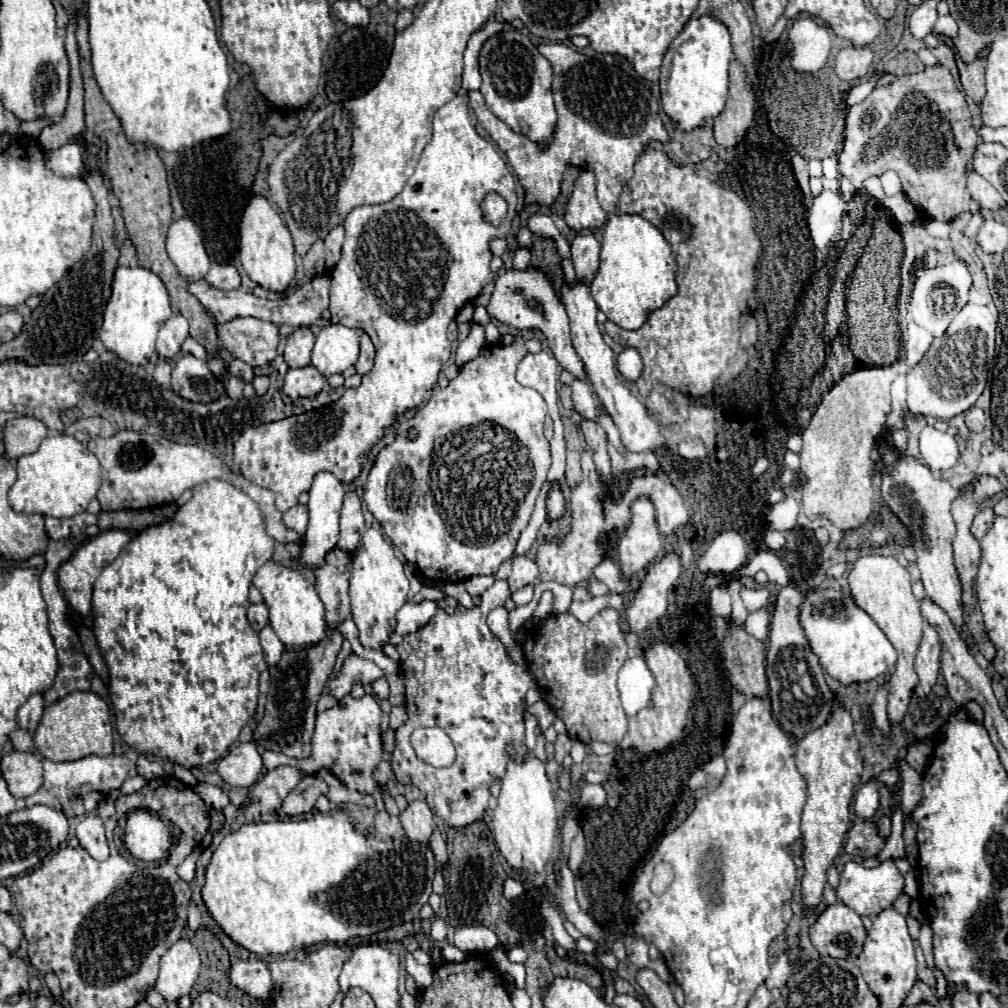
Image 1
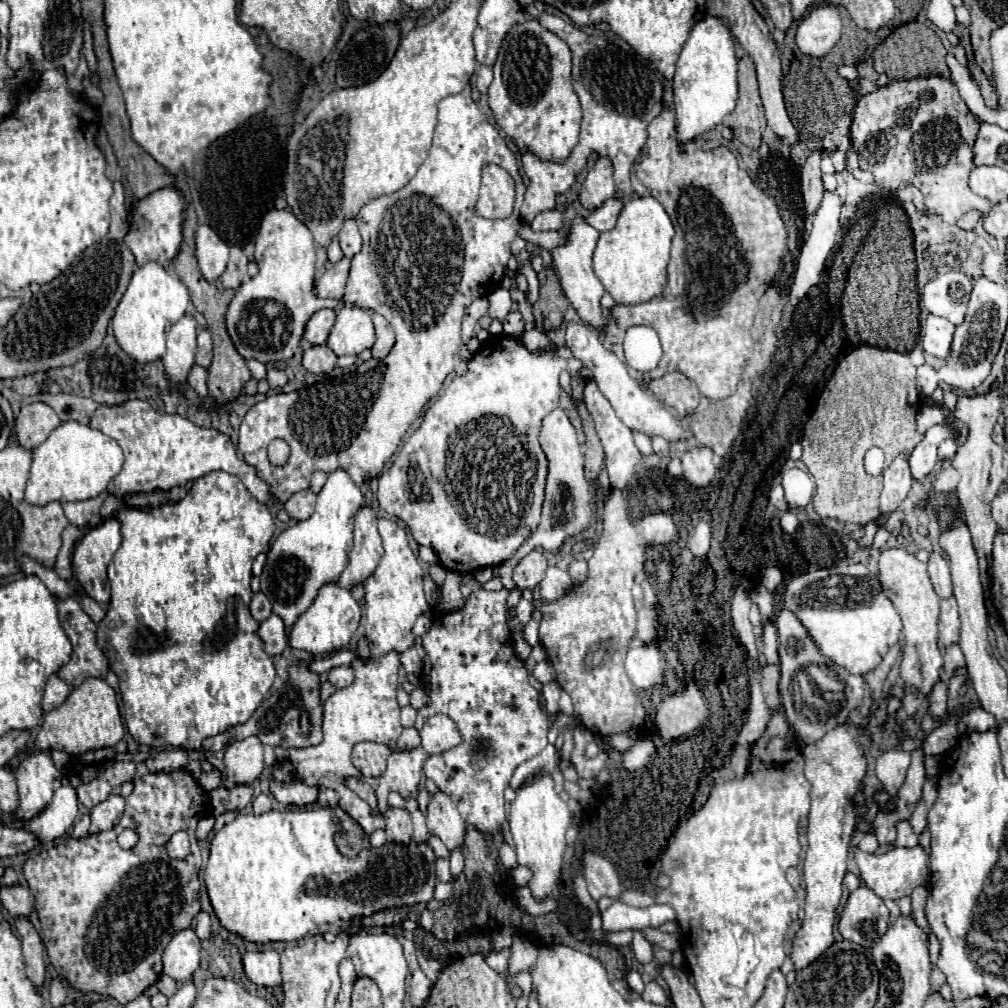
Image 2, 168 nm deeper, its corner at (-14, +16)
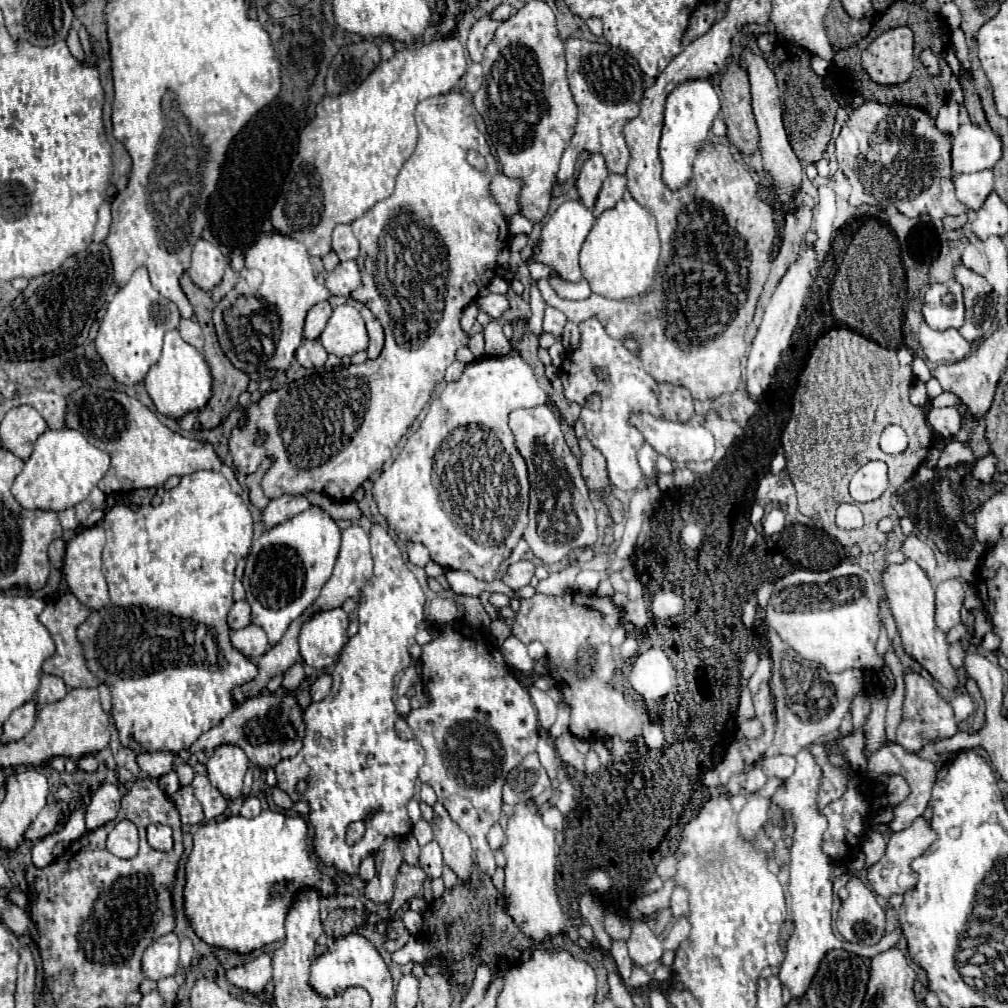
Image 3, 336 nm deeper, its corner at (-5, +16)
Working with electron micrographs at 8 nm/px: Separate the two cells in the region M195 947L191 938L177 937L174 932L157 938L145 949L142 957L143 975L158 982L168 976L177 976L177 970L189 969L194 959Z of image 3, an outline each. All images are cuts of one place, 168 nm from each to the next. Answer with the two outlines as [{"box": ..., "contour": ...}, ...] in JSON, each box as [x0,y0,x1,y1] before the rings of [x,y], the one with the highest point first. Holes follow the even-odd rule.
[{"box":[142,932,180,982],"contour":[[[174,932],[157,938],[145,949],[142,957],[143,975],[158,982],[180,972],[180,939]]]},{"box":[180,938,195,970],"contour":[[[181,938],[180,940],[180,967],[181,970],[189,969],[194,959],[195,947],[191,938]]]}]

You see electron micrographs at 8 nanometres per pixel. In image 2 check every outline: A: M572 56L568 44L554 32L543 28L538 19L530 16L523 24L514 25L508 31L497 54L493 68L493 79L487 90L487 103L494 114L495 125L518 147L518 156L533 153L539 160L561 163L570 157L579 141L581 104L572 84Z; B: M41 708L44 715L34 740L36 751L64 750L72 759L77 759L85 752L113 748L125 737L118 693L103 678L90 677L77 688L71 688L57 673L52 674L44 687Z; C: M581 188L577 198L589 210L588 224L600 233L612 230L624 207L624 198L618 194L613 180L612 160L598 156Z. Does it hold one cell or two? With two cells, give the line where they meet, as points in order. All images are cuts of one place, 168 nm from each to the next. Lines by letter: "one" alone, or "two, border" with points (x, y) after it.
A: one
B: two, border (72, 688), (63, 702), (44, 714)
C: two, border (618, 195), (606, 199), (598, 207), (589, 211)

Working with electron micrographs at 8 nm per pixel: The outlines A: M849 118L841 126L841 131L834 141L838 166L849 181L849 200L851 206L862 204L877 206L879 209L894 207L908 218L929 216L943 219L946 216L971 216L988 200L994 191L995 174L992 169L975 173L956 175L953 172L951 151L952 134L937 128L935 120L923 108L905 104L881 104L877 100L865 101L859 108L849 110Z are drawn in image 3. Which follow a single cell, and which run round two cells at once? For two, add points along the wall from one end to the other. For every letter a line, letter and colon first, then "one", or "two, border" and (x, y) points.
A: two, border (955, 174), (951, 179), (956, 197), (972, 213)

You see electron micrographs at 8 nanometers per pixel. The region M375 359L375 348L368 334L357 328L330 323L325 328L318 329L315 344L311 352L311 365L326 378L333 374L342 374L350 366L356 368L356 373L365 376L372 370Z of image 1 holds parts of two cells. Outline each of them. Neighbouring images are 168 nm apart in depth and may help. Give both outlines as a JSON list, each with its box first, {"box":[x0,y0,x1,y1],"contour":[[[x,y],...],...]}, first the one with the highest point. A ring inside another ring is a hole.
[{"box":[311,323,361,378],"contour":[[[330,323],[318,329],[311,352],[311,365],[326,378],[342,374],[359,358],[361,333],[357,328]]]},{"box":[354,331,375,376],"contour":[[[361,331],[360,333],[359,358],[358,361],[356,361],[356,364],[354,364],[354,368],[356,368],[357,374],[365,376],[365,374],[370,372],[374,366],[375,348],[368,334],[364,331]]]}]

